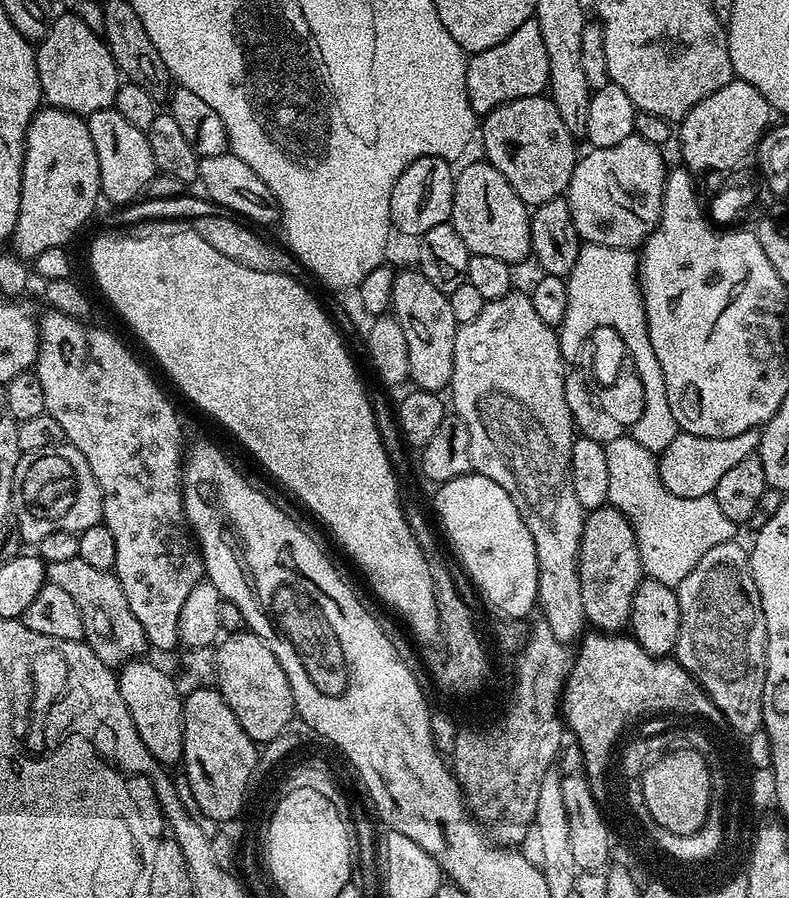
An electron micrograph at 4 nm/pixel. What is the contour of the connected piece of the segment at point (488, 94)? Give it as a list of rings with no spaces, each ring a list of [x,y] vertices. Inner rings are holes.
[[[535,18],[522,22],[506,42],[498,42],[498,46],[490,46],[490,50],[469,55],[467,61],[466,94],[480,118],[511,100],[541,95],[548,86],[550,62],[546,58],[546,42],[542,42],[542,30],[538,30]]]

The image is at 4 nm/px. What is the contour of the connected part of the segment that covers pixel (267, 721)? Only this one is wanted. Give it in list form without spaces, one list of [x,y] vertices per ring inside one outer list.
[[[247,630],[225,635],[215,645],[214,651],[215,687],[222,694],[222,698],[226,698],[230,710],[234,710],[234,718],[238,718],[242,730],[246,730],[246,734],[250,734],[250,738],[260,746],[278,738],[296,716],[292,687],[282,666],[278,666],[278,658],[270,654],[266,642],[262,642]]]

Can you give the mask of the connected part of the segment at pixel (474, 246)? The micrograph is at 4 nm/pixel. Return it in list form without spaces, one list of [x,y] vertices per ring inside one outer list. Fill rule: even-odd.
[[[468,164],[455,173],[454,202],[451,223],[458,230],[469,253],[487,254],[490,258],[502,258],[502,262],[516,266],[519,260],[532,256],[532,218],[530,208],[511,189],[507,178],[494,165]]]

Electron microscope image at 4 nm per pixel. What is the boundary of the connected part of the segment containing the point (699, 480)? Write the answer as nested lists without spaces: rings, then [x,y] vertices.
[[[751,428],[734,438],[706,438],[689,432],[677,431],[674,442],[659,453],[660,480],[670,490],[682,498],[702,498],[715,493],[718,482],[742,458],[753,455],[760,447],[760,428]]]

